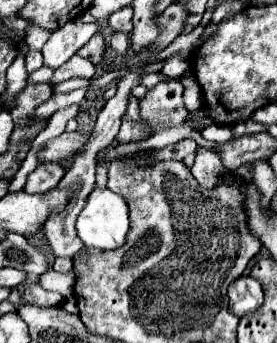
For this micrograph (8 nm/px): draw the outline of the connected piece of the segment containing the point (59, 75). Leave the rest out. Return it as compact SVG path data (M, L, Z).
M72 56L64 66L60 66L54 72L52 82L64 82L64 80L70 80L70 78L92 80L94 74L96 74L96 66L90 60L86 60L82 56Z

